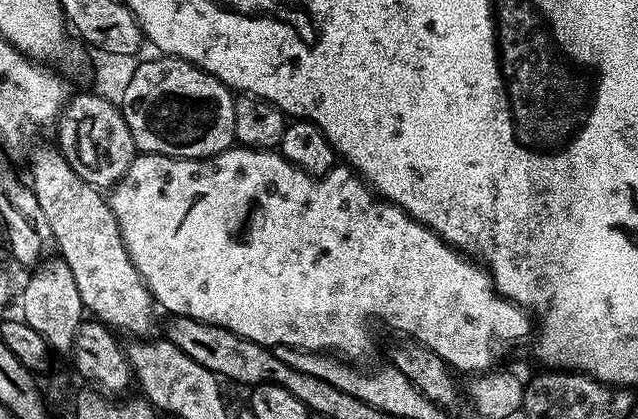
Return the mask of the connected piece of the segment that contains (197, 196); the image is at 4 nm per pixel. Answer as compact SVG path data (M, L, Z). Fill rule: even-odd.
M232 146L205 160L179 160L176 156L148 152L136 155L135 161L123 171L119 181L110 189L109 203L117 218L121 238L129 250L129 258L133 266L137 266L141 278L162 311L164 308L171 316L188 316L225 326L241 334L241 338L249 338L258 344L285 345L318 354L326 353L326 348L336 348L349 359L355 360L370 350L371 323L380 320L381 323L396 328L404 337L429 346L429 350L433 350L433 354L450 364L456 373L482 374L498 365L495 363L510 350L511 344L525 339L527 335L528 339L533 332L533 320L528 309L507 300L495 288L491 273L482 263L476 262L459 249L452 248L431 228L426 228L422 222L413 219L405 209L376 194L371 185L350 166L330 168L320 178L295 168L278 150L269 148Z

